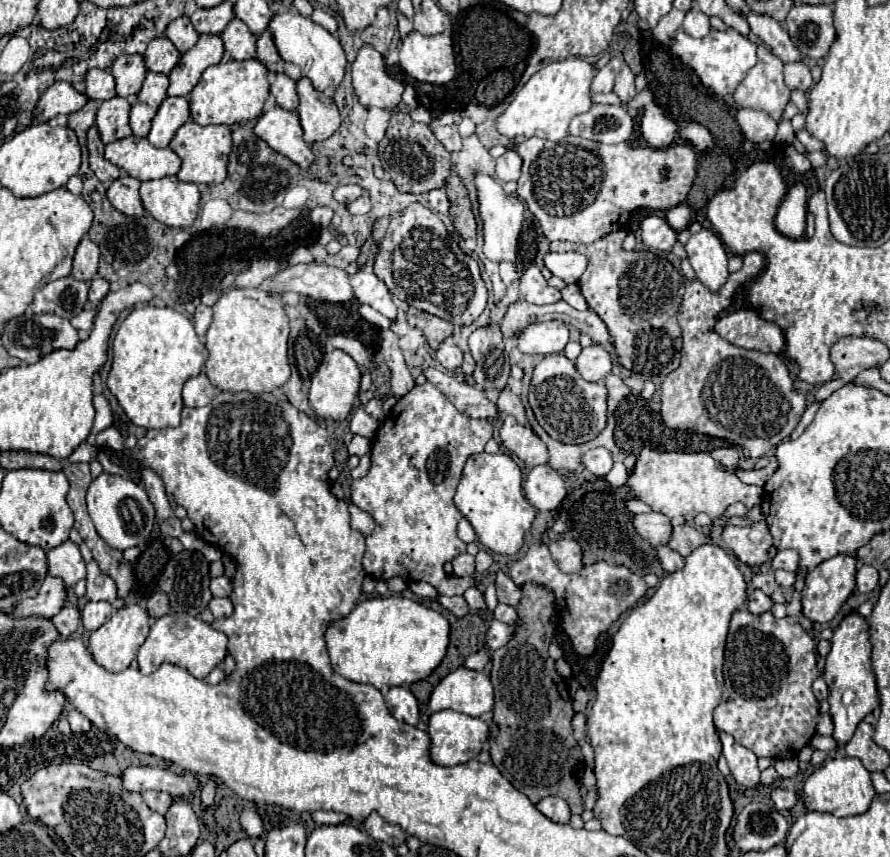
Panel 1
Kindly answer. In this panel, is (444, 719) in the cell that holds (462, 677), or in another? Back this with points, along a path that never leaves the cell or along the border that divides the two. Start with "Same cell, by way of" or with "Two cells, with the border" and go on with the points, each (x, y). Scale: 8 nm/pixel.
Two cells, with the border (432, 713), (439, 712), (439, 710), (451, 709), (455, 710), (455, 712), (462, 712), (463, 714), (474, 716), (475, 718), (483, 717)

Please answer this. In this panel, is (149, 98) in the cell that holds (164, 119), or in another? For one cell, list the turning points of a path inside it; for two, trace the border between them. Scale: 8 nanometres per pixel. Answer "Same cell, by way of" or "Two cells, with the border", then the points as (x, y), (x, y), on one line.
Two cells, with the border (147, 137), (151, 131), (153, 118), (159, 111), (159, 106), (168, 96)

